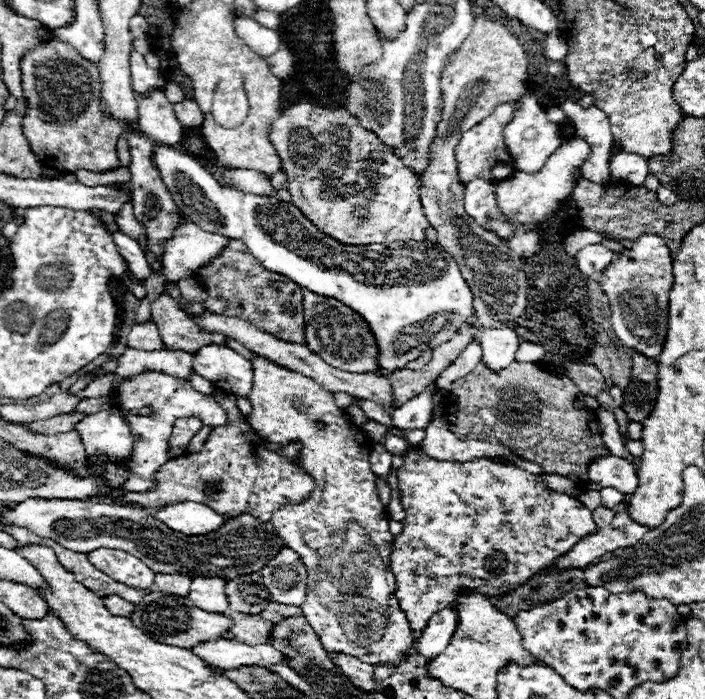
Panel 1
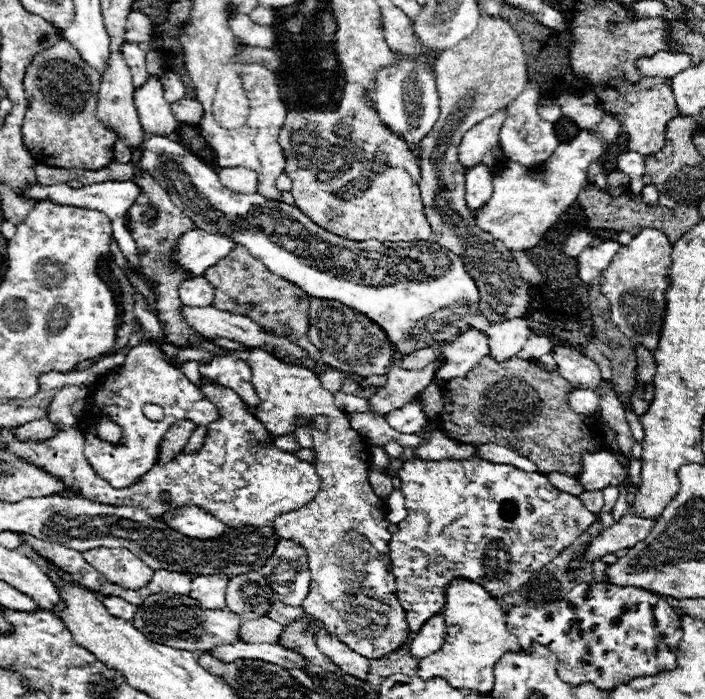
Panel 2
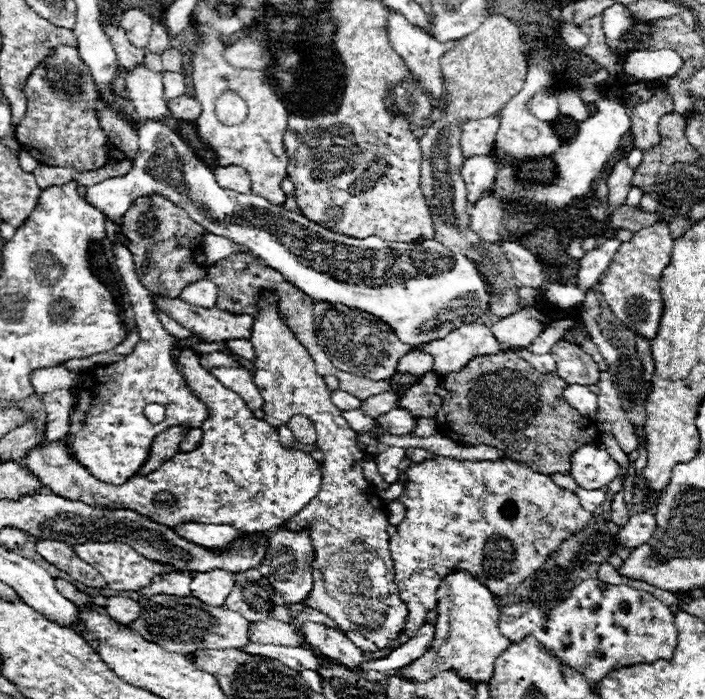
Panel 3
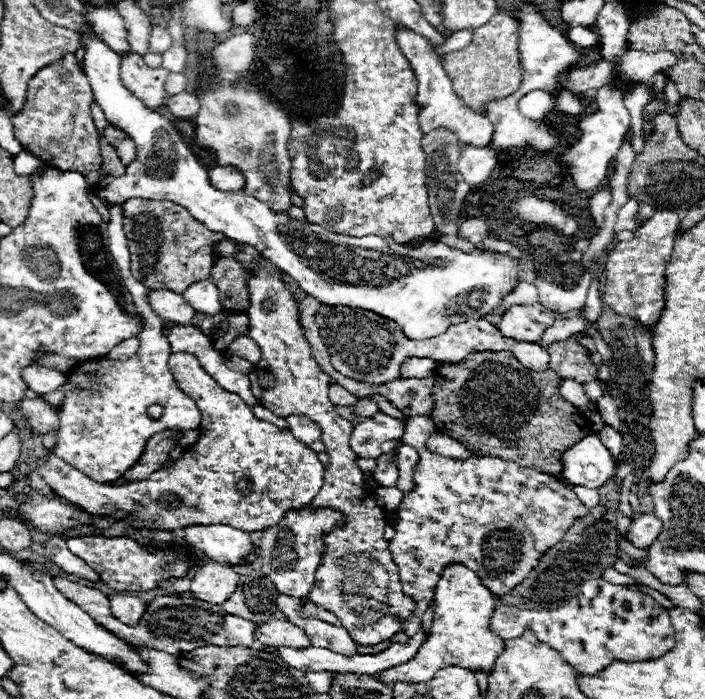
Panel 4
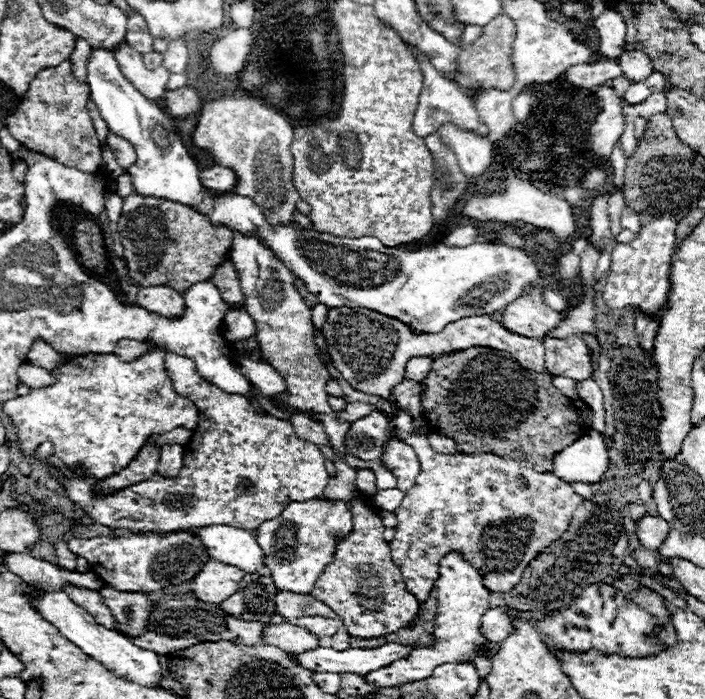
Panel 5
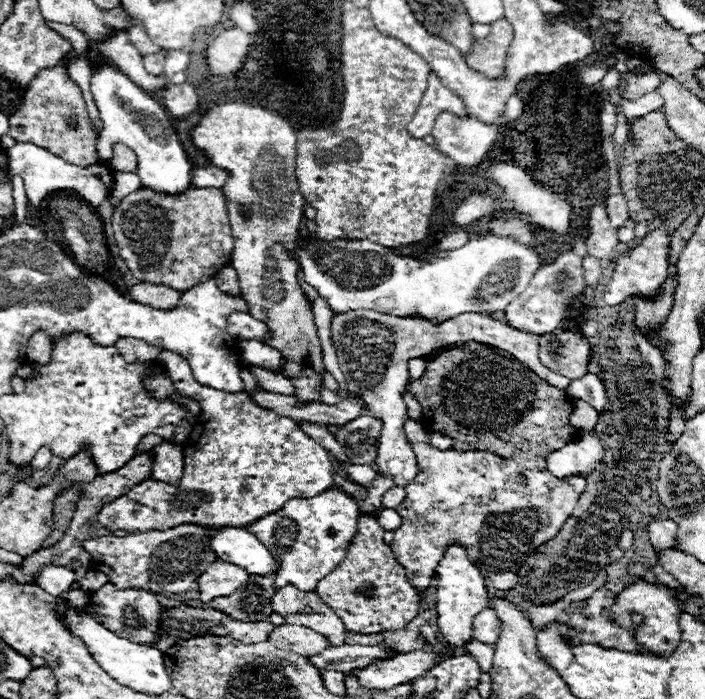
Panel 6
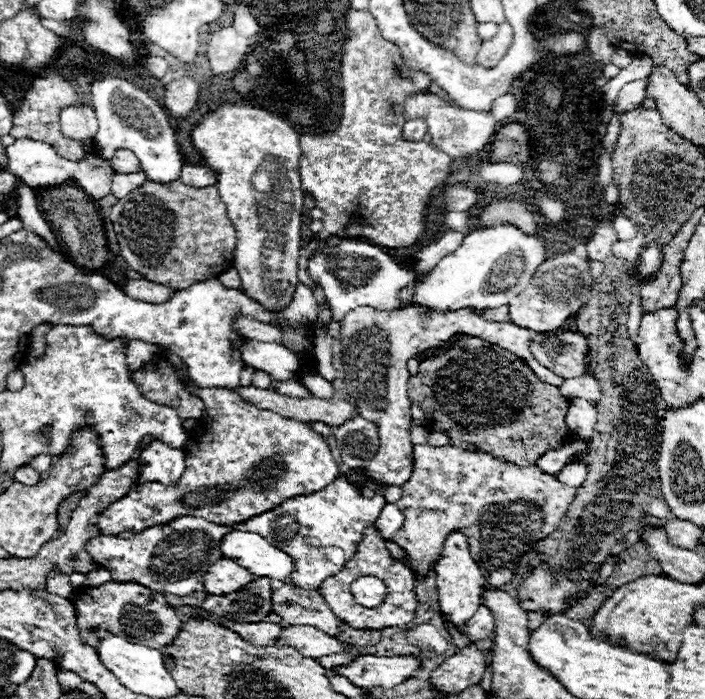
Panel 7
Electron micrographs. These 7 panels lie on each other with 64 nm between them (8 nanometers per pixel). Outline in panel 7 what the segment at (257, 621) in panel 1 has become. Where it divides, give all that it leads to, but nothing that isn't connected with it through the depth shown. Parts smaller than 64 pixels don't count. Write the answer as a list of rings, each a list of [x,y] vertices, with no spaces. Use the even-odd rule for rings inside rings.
[[[288,626],[278,640],[278,646],[294,646],[304,652],[304,656],[330,656],[336,652],[344,652],[348,648],[346,642],[334,638],[314,626]]]

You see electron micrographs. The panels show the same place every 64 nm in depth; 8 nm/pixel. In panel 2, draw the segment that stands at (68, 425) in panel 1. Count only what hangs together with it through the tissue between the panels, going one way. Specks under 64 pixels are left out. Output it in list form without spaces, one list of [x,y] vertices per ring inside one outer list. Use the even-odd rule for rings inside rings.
[[[34,420],[34,422],[28,422],[20,428],[16,428],[14,436],[16,440],[20,442],[40,442],[40,440],[46,440],[46,438],[52,438],[56,434],[56,426],[48,420]]]

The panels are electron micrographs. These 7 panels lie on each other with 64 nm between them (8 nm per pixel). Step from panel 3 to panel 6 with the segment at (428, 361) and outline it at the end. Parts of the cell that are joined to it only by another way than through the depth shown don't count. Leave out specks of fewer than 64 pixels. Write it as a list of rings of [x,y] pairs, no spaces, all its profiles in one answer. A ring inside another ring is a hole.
[[[412,358],[412,360],[408,362],[408,374],[410,374],[410,378],[412,378],[412,380],[420,378],[420,376],[424,374],[424,366],[426,366],[426,360],[422,360],[422,358]]]

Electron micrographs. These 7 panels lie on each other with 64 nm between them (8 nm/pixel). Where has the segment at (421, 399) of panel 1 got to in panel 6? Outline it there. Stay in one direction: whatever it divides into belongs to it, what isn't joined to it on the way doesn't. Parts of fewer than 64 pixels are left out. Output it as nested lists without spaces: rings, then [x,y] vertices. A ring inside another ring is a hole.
[[[358,416],[334,432],[350,464],[372,464],[378,456],[378,438],[382,422],[372,416]]]

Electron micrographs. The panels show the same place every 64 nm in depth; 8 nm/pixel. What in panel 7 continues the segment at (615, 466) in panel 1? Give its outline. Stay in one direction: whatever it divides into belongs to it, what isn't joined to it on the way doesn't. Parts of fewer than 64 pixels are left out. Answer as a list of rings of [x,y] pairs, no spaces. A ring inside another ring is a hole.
[[[574,440],[574,442],[564,444],[564,446],[558,448],[558,450],[548,450],[548,452],[544,452],[544,454],[536,460],[534,466],[540,468],[542,472],[556,474],[556,472],[560,472],[560,468],[568,462],[570,456],[574,456],[576,452],[586,452],[586,454],[588,454],[588,450],[590,450],[588,444],[584,444],[584,442],[580,442],[580,440]]]

